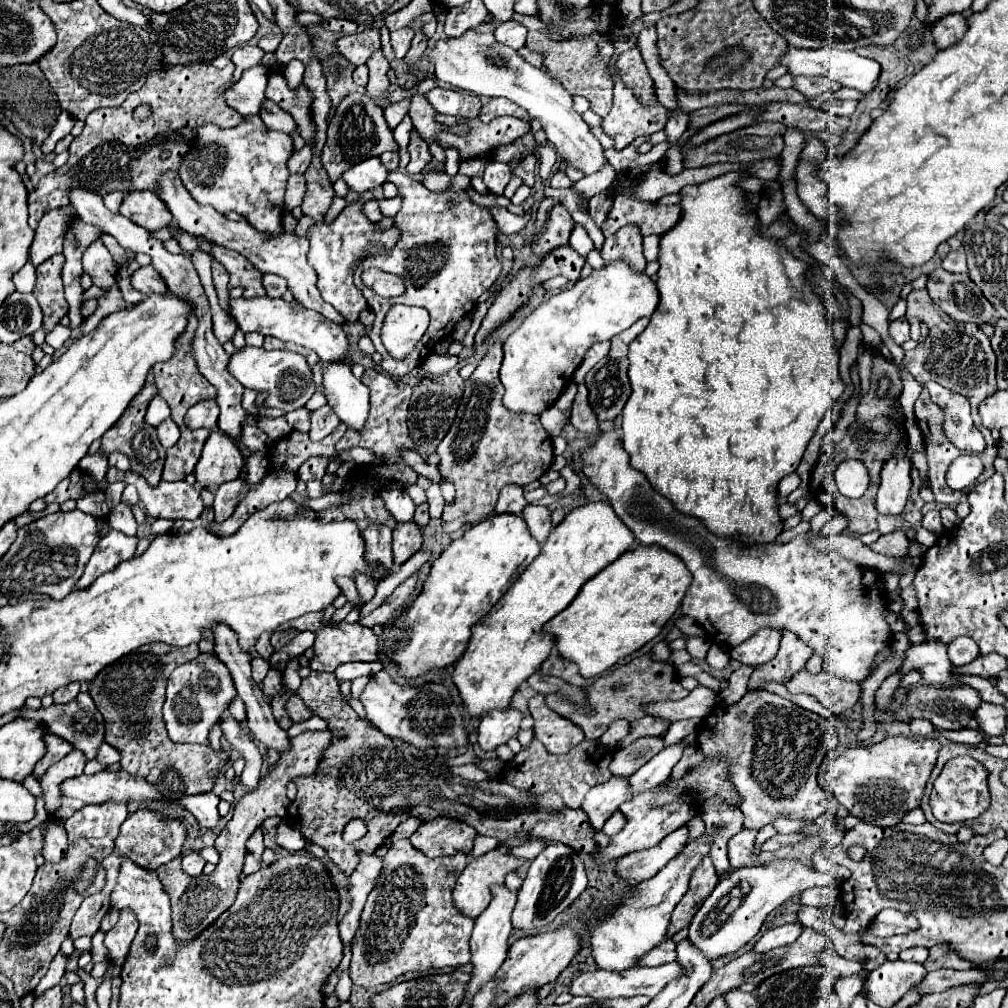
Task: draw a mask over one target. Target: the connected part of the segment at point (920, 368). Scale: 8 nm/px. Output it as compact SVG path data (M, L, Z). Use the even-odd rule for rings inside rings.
M917 290L911 292L907 298L907 316L917 316L921 322L925 322L929 326L929 336L917 344L915 350L905 352L903 358L903 368L917 380L917 382L929 382L935 380L941 386L959 386L959 394L963 394L965 398L969 398L971 402L971 412L973 412L973 420L975 426L983 432L985 436L985 450L979 452L977 456L981 458L985 470L979 476L979 482L991 478L995 474L993 468L993 460L997 456L997 444L991 438L991 432L981 424L981 418L977 418L977 406L991 394L997 392L997 380L995 380L995 358L993 358L993 350L989 344L989 338L981 332L981 328L975 322L953 322L949 320L949 316L945 316L945 312L941 312L941 308L937 308L933 304L933 300L929 298L927 290Z

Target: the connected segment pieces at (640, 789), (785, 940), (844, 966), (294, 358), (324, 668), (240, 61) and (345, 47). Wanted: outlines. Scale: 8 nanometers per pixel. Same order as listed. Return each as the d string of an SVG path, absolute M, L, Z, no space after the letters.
M679 742L675 746L663 748L653 760L649 760L645 766L641 766L629 778L629 786L631 786L633 794L643 794L643 792L655 788L657 784L665 782L671 776L671 770L677 764L677 760L681 758L681 752L685 746L687 746L685 742Z
M785 924L785 926L773 928L773 930L765 932L765 934L755 942L755 948L753 948L753 950L759 952L759 954L765 954L765 952L769 952L769 950L773 950L773 948L793 944L799 934L801 934L801 924Z
M827 948L827 950L817 958L817 964L823 964L823 966L827 966L827 968L833 968L833 970L837 970L837 972L841 972L841 974L861 972L861 970L863 970L863 966L861 966L859 962L849 962L849 960L837 956L833 948Z
M243 348L231 356L229 362L229 372L245 386L255 392L265 392L265 406L269 408L281 408L285 412L297 410L307 404L307 400L315 392L315 382L311 368L307 366L305 358L297 352L289 350L265 350L265 348Z
M323 612L317 614L305 614L297 620L291 620L289 624L281 624L281 628L277 628L277 632L289 632L289 630L311 630L315 632L315 644L313 644L313 658L309 662L311 670L317 672L333 672L339 664L345 662L373 662L377 656L377 636L373 634L371 628L361 628L361 624L349 624L345 620L341 622L323 622Z
M243 46L243 48L239 48L239 50L231 56L231 60L233 60L233 64L235 65L233 78L231 82L225 84L220 89L220 92L224 92L239 80L243 68L247 70L247 68L251 68L251 66L257 66L257 64L261 62L263 54L265 54L265 52L263 52L259 46Z
M375 28L337 40L337 50L339 50L347 60L353 60L355 66L365 64L367 58L369 58L377 48L381 48L381 40L379 40L379 30L375 30Z

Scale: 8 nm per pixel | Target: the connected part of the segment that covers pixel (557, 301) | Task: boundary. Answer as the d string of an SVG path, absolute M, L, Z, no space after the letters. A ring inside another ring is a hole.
M621 260L593 270L585 280L545 300L505 340L505 358L501 364L505 408L517 414L543 414L573 382L575 370L595 342L611 340L639 318L651 316L657 304L659 292L655 282L647 274L633 272Z

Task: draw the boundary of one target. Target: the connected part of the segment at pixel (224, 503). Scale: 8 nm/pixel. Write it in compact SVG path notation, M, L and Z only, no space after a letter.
M233 480L229 484L223 484L223 488L217 488L215 492L215 522L223 522L233 514L233 506L235 506L235 498L237 492L241 492L241 480Z

